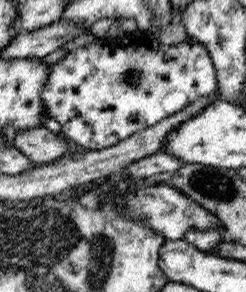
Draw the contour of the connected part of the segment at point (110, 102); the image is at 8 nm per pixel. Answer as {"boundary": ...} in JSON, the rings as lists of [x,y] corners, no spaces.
{"boundary":[[[138,30],[135,33],[126,34],[122,37],[99,37],[95,43],[69,51],[64,59],[61,59],[55,63],[55,65],[52,65],[51,73],[49,73],[49,81],[43,85],[43,89],[41,89],[39,96],[41,96],[41,100],[43,100],[45,108],[47,108],[47,117],[53,118],[55,121],[60,123],[61,133],[64,134],[65,138],[73,139],[73,141],[79,145],[82,145],[88,150],[100,150],[111,147],[112,145],[117,145],[117,143],[127,139],[128,137],[131,137],[131,135],[134,133],[159,123],[162,119],[165,119],[166,117],[185,109],[187,105],[200,97],[215,94],[216,89],[216,69],[212,64],[212,59],[210,58],[208,49],[205,45],[198,40],[189,37],[188,39],[185,39],[184,42],[179,43],[179,45],[164,47],[163,45],[159,45],[155,40],[151,40],[143,33],[143,31]]]}

